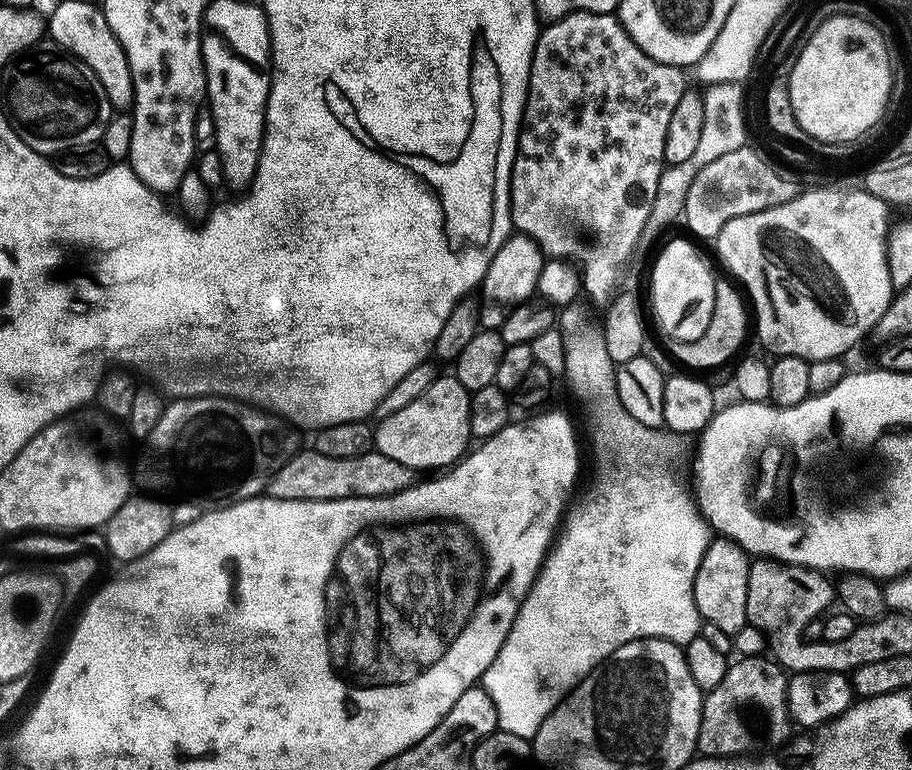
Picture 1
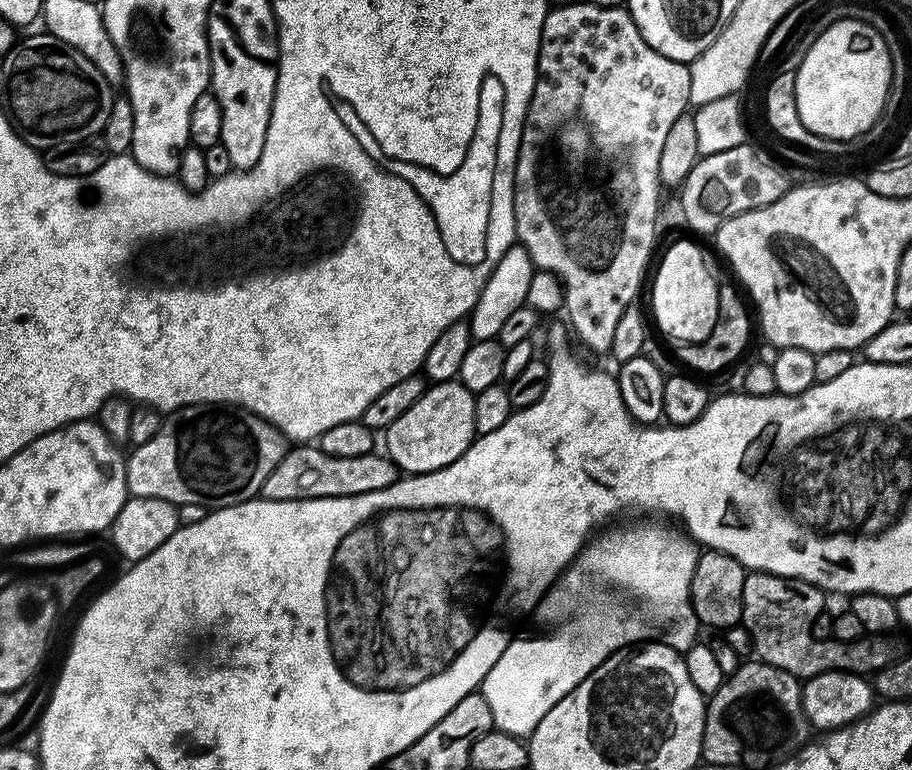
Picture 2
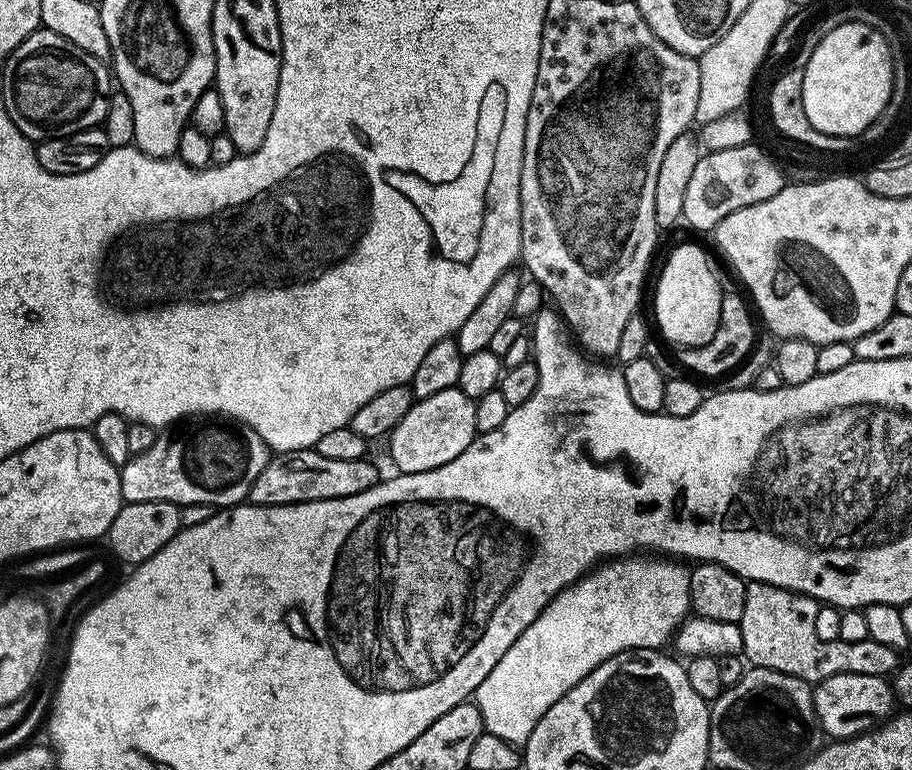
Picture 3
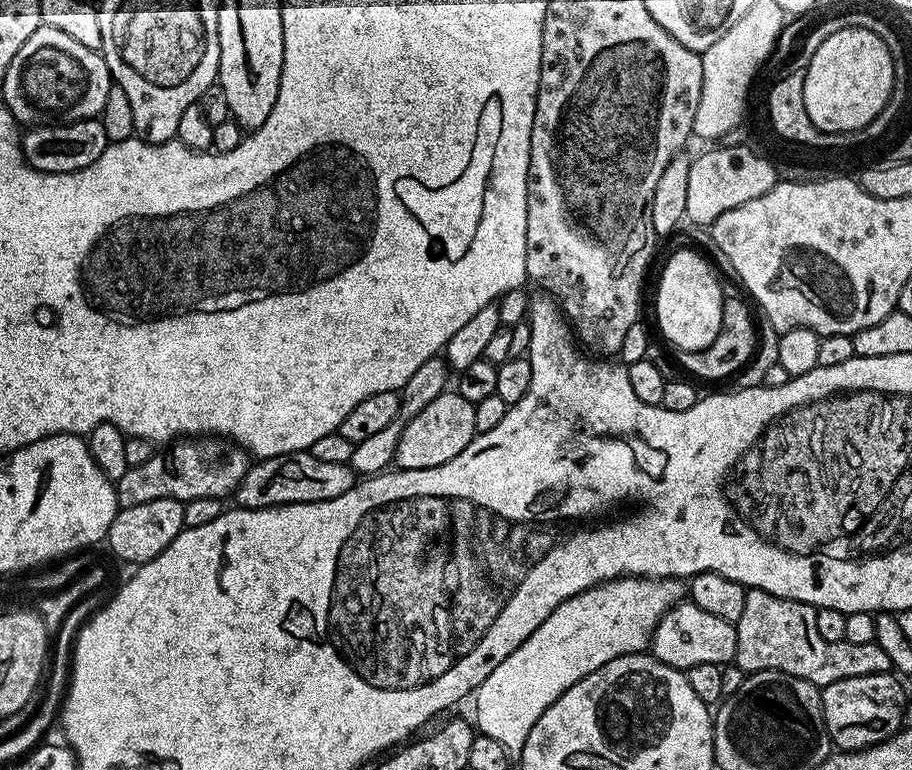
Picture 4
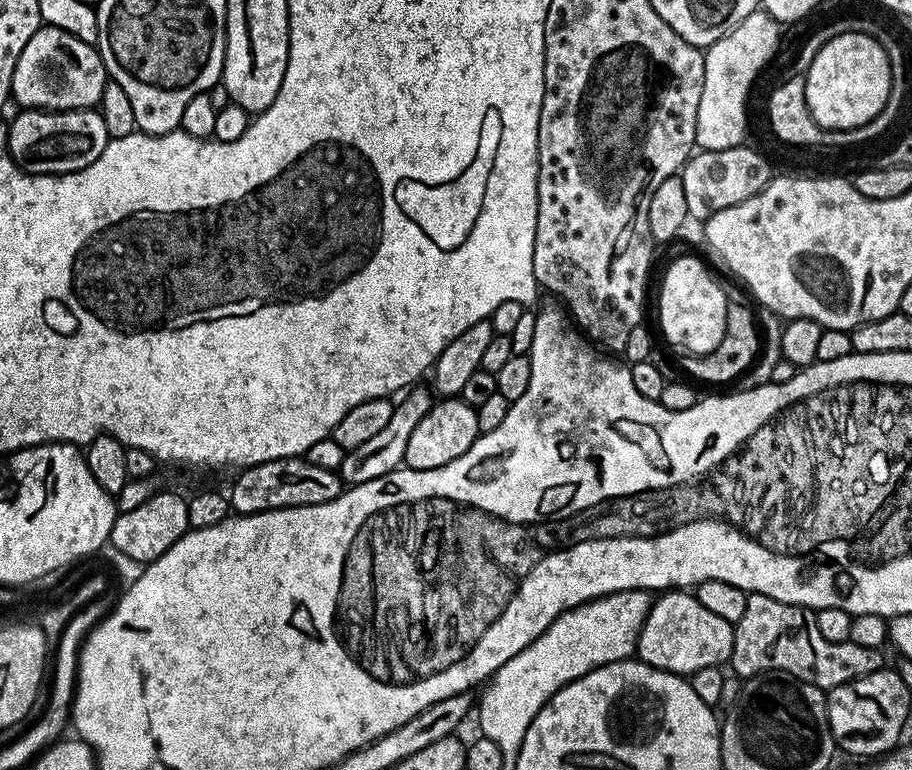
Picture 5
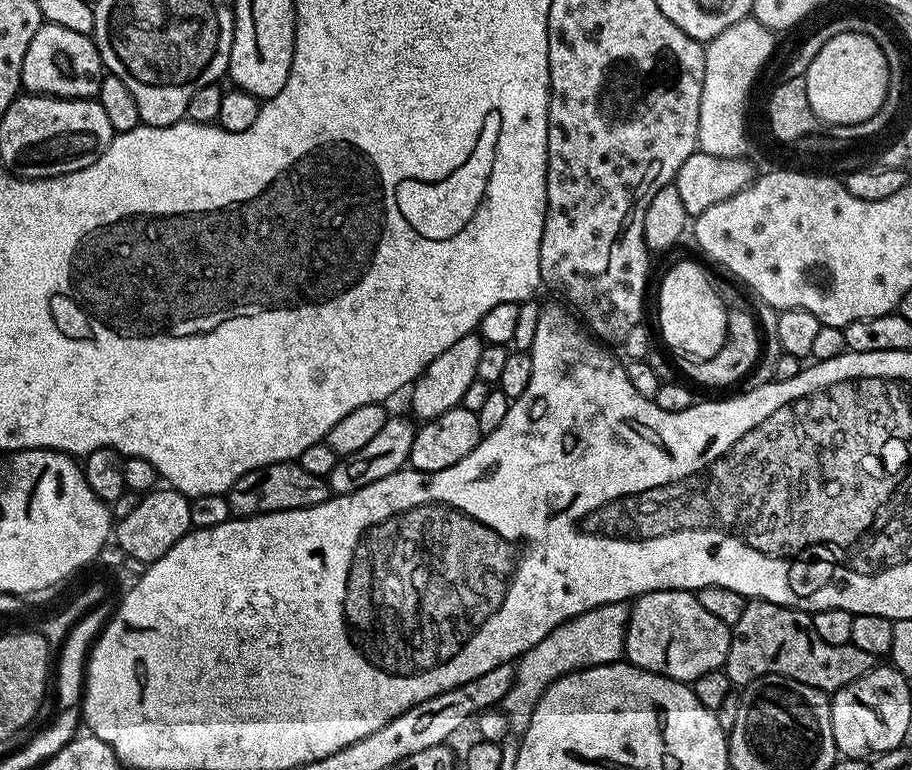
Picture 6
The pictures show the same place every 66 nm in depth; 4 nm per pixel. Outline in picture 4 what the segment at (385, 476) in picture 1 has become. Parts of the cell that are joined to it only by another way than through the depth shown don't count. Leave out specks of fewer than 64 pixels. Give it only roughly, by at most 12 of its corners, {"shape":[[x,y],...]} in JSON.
{"shape":[[311,450],[265,456],[236,487],[241,508],[326,502],[358,483]]}

